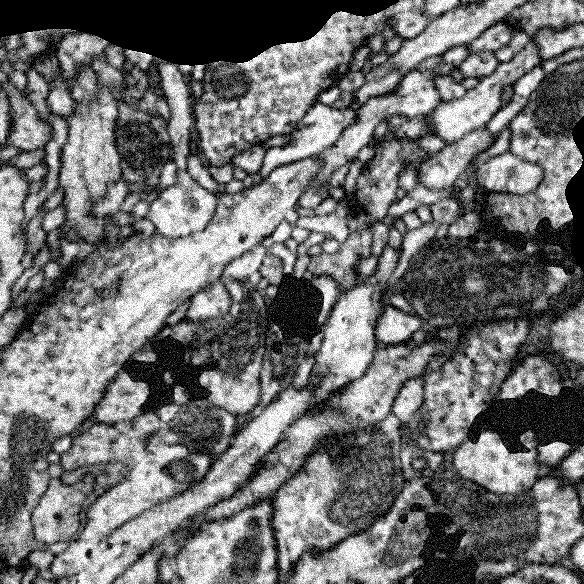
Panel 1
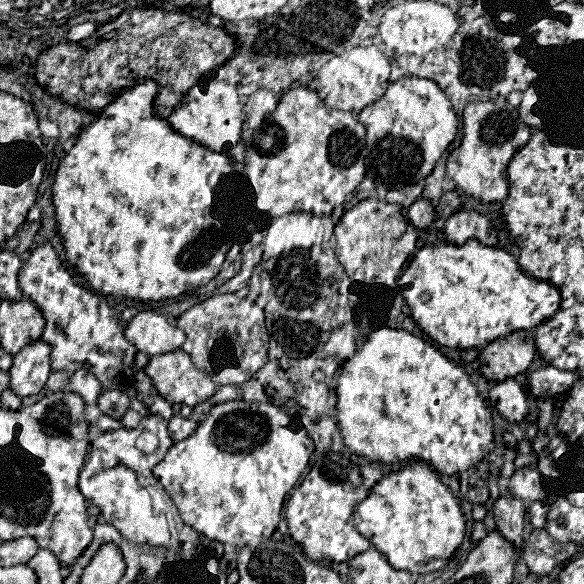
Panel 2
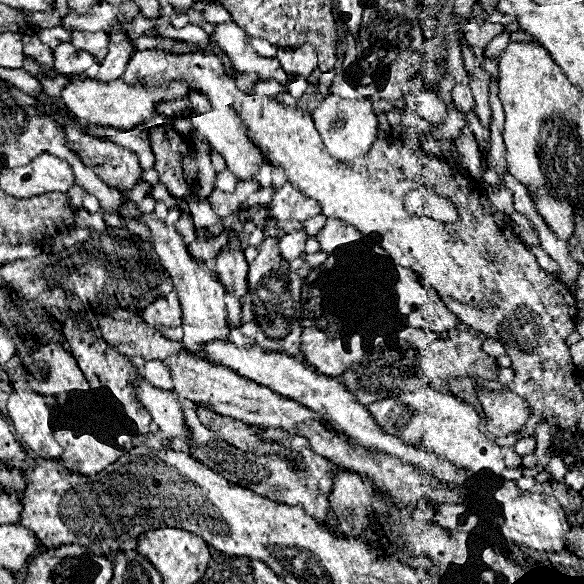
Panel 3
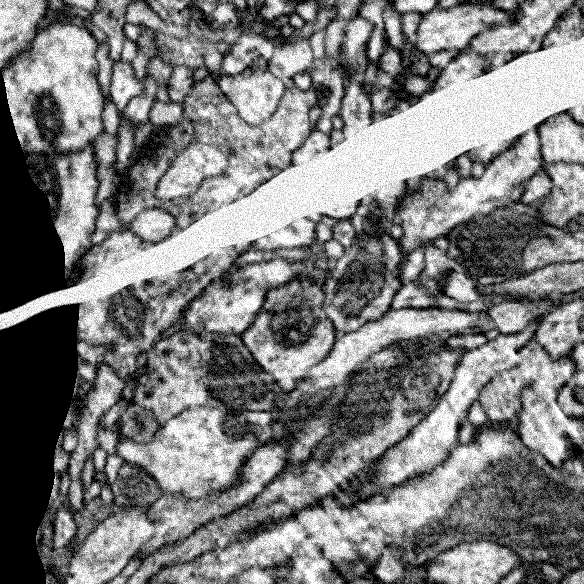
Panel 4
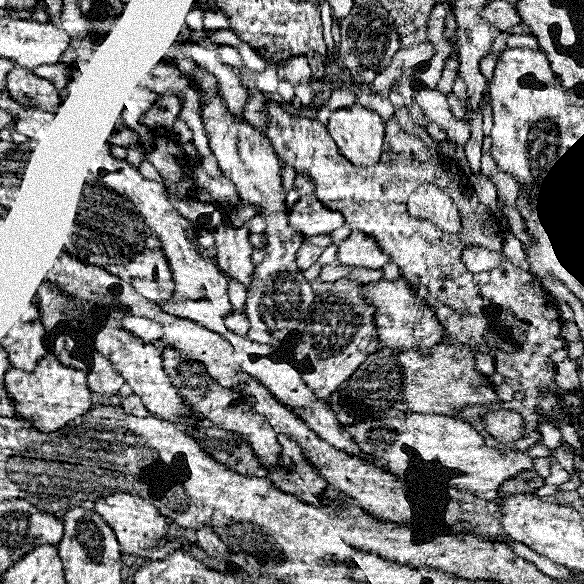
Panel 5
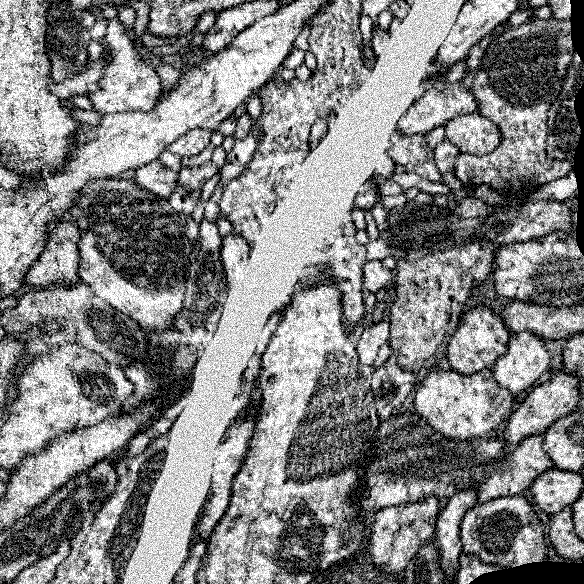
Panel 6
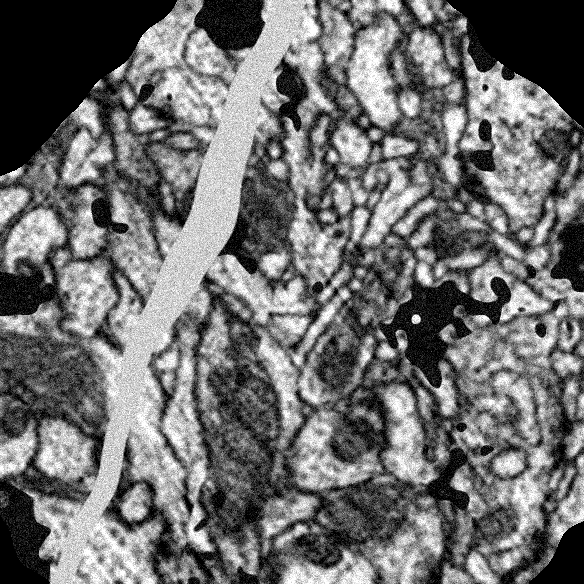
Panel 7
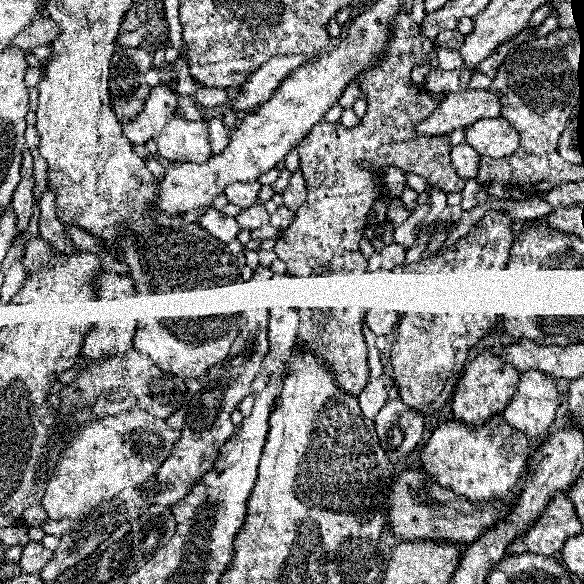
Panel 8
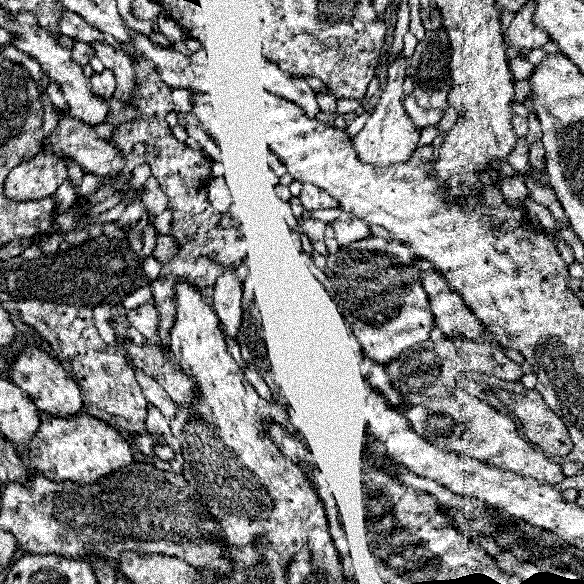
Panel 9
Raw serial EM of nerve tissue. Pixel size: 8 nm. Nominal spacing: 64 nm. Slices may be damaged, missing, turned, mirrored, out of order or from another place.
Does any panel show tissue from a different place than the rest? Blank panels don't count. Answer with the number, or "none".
2

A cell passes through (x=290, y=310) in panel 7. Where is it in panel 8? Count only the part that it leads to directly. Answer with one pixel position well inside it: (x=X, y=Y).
(x=380, y=317)

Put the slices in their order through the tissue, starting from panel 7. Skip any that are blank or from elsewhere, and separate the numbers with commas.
7, 4, 5, 3, 1, 9, 6, 8

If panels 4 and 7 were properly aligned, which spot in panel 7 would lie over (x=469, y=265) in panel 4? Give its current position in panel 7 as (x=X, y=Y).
(x=256, y=246)

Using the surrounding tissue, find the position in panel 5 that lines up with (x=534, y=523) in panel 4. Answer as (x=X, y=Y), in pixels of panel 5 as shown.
(x=84, y=469)

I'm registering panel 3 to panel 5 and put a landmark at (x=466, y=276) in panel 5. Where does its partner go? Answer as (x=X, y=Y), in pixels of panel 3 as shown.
(x=477, y=269)

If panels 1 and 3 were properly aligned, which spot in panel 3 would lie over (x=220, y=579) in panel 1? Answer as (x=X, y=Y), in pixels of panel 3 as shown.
(x=377, y=535)

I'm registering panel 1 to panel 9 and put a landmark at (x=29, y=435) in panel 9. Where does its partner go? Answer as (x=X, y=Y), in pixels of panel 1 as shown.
(x=545, y=453)

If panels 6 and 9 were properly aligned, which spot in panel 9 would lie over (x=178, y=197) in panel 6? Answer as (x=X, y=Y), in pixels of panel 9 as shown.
(x=325, y=243)

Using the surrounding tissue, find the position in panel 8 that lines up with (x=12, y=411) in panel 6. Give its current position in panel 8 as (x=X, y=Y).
(x=64, y=474)

